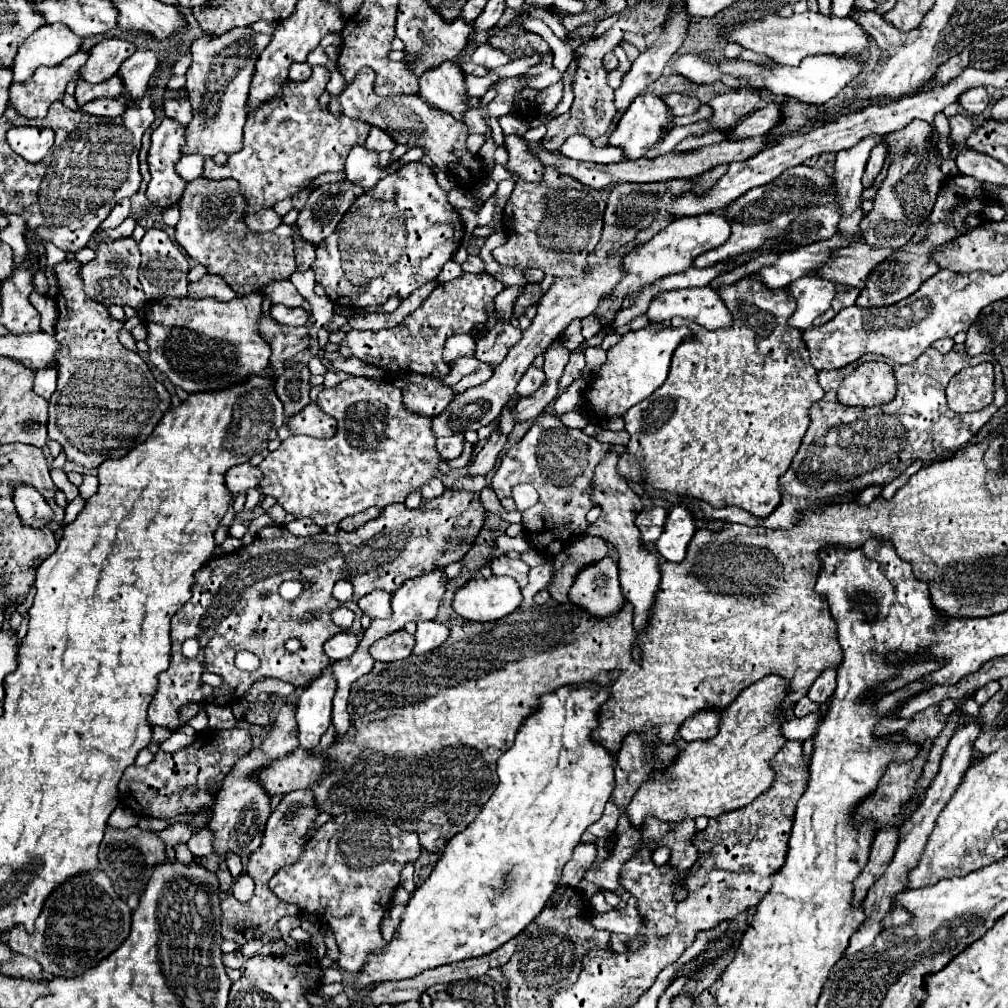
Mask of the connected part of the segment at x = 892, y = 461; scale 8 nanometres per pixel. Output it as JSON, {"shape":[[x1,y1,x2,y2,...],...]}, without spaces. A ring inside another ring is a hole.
{"shape":[[928,348,922,356,918,356,912,364,906,366,894,366,894,376,896,376,896,398,890,404,880,404,880,406,870,406,870,408,858,408,858,406,844,406,838,404,836,394,838,388,842,384,842,380,852,372,852,364,846,368,838,368,834,372,818,372,818,382,824,388,824,398,818,400,812,410,810,410,810,428,800,444,798,454,794,456,788,472,780,478,780,486,782,486,782,500,776,506,776,510,768,516,768,518,756,518,750,512,738,508,738,506,724,506,724,508,712,508,708,502,696,500,696,498,688,498,688,496,680,496,680,494,670,494,670,492,662,492,660,498,670,502,670,504,686,504,686,506,694,506,698,508,706,520,722,520,722,522,740,522,740,524,748,524,748,526,766,526,766,528,794,528,794,524,798,524,802,520,802,514,806,510,818,510,822,504,820,502,834,502,840,496,846,496,850,492,862,492,868,486,886,486,890,484,894,478,898,478,914,460,922,460,924,464,932,464,932,462,940,462,944,458,950,458,952,452,960,450,962,444,966,444,990,418,992,414,998,410,996,404,986,406,980,412,974,414,958,414,952,412,946,404,946,386,950,382,950,378,960,372,962,368,972,366,972,358,966,352,948,352,942,354,934,348]]}

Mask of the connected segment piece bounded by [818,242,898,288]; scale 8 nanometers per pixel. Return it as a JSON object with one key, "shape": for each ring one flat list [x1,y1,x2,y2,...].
{"shape":[[866,242,850,244,842,250,836,250,832,260,818,270,822,278,828,278,836,284,846,284,850,288,864,288,874,266,882,260,896,254,896,248,874,248]]}

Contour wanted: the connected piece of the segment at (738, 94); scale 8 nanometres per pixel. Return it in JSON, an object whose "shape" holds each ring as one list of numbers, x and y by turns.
{"shape":[[740,80,738,88,732,88,730,92,720,94,708,102,714,108,714,116,710,120,714,132,708,132,704,136,690,136,682,140,676,150,692,150,704,144,726,140,726,130,732,128,738,122,738,118,750,114,758,102,760,102,760,92,754,92,754,88,746,84,746,80]]}

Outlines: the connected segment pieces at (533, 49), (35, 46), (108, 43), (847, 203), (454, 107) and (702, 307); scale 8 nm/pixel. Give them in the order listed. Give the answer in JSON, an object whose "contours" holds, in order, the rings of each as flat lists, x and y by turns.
{"contours":[[[494,26,488,32,492,32,488,44,502,50,506,56,510,56,510,60,534,56,536,52,540,52,540,62,530,66,526,74,534,76,552,68,552,58,554,58,552,48,540,34,530,32,530,30,524,30,522,34,510,34,508,26]],[[44,24,18,48,14,58,14,82,26,82,38,66,58,66,80,50,82,40,66,24]],[[104,38,90,50,88,62,80,70,80,78,96,84,114,76,120,64,136,50,136,44,124,38]],[[868,136,868,138,862,138,852,148,836,154,834,180,836,180,838,202,844,208,844,214,838,224,838,232,842,236,858,236,860,234,858,224,864,218,862,208,860,208,860,194,864,190,862,174,864,174,872,148,880,142,882,142,882,136]],[[454,60,440,64,438,68,424,70,418,76,418,84,420,84,418,94,428,104,452,114,456,120,462,120,462,114,468,110,464,94,466,86,464,72]],[[710,286,660,292,650,302,644,316,650,322,666,322,678,316,684,320,692,320,706,330,732,326,732,314]]]}

